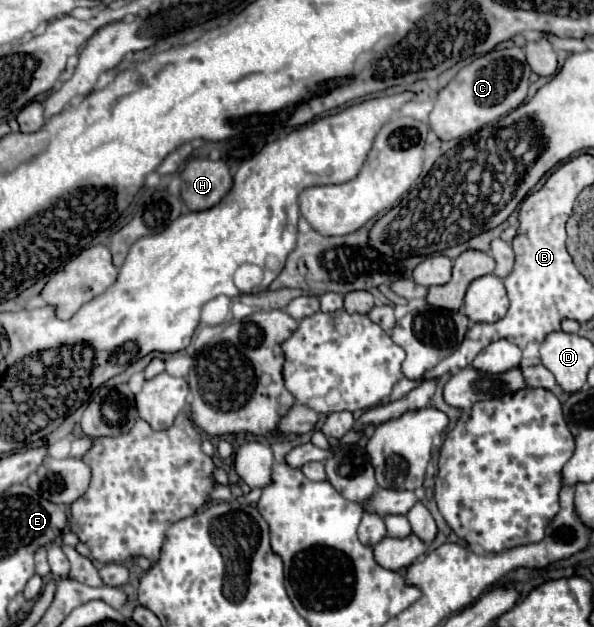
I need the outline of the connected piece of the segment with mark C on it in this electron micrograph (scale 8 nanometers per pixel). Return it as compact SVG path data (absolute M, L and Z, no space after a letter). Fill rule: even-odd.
M494 48L492 52L464 66L450 80L450 84L438 92L438 98L430 112L430 128L440 140L454 140L470 132L478 132L486 124L510 114L510 110L518 108L524 102L530 86L528 78L530 66L522 48Z

